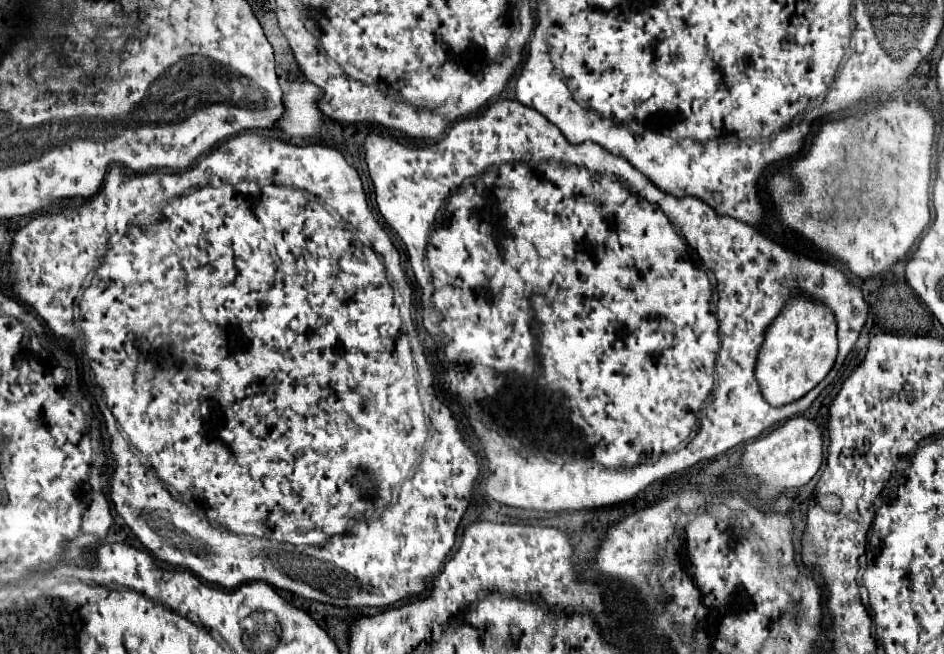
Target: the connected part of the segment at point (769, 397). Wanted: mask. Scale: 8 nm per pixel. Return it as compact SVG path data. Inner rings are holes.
M790 295L776 321L766 327L764 343L756 357L754 375L762 389L762 397L774 407L798 401L828 375L836 361L836 353L838 339L834 313L822 305L822 301L804 295Z

